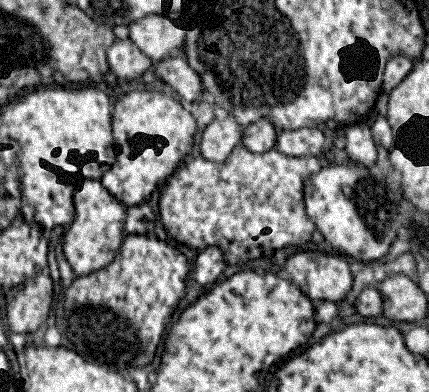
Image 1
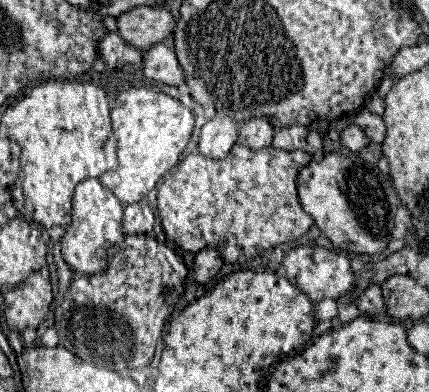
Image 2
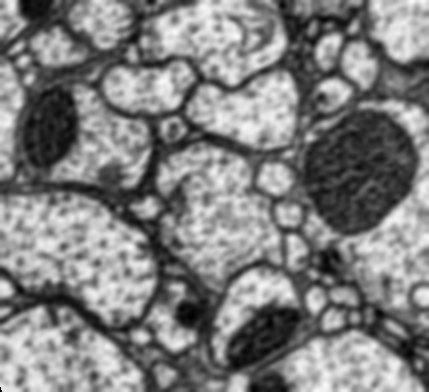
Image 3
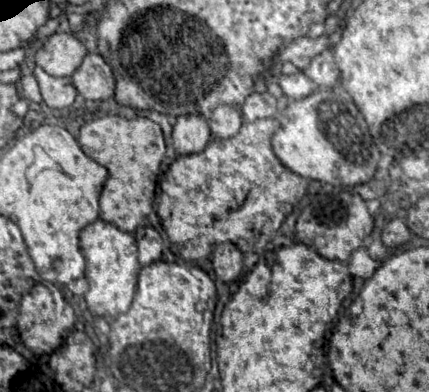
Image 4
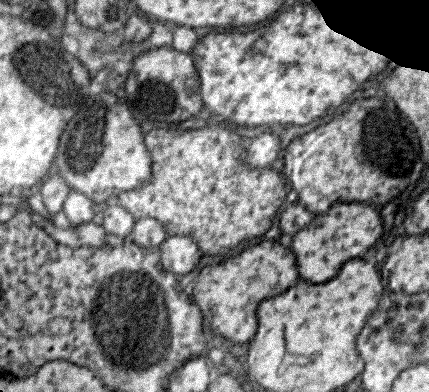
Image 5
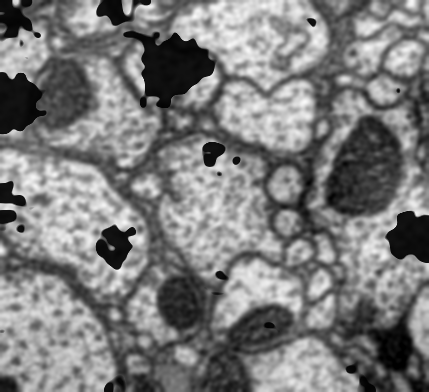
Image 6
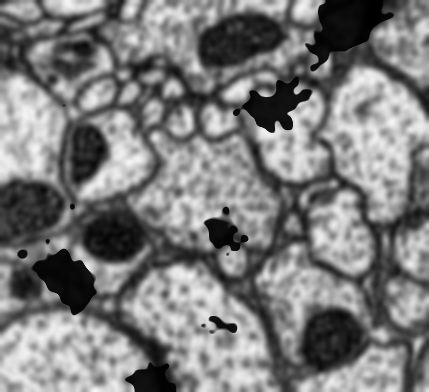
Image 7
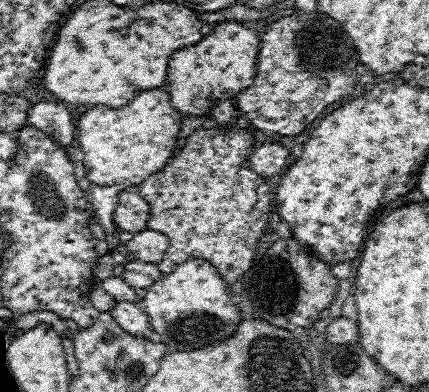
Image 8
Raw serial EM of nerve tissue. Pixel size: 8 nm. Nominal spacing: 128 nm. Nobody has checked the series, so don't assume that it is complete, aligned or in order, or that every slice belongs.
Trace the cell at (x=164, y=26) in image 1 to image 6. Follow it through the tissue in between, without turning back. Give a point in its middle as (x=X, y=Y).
(x=403, y=61)

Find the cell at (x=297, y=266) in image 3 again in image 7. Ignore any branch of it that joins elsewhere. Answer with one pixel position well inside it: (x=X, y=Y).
(x=151, y=114)

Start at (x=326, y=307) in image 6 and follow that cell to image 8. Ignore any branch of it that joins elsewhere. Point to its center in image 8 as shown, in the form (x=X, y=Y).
(x=129, y=316)

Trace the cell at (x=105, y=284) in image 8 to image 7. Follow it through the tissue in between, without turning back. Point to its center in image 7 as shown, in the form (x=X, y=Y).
(x=127, y=96)

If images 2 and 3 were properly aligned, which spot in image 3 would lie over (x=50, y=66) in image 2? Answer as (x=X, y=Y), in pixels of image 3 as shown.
(x=290, y=0)

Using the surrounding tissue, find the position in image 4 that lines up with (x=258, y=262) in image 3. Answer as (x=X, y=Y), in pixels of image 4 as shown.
(x=278, y=149)

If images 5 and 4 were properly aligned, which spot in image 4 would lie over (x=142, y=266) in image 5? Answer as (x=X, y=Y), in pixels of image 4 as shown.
(x=200, y=97)

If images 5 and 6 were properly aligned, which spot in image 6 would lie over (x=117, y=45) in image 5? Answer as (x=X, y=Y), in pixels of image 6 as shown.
(x=159, y=367)

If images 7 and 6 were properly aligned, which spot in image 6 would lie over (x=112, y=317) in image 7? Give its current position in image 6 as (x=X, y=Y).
(x=104, y=309)

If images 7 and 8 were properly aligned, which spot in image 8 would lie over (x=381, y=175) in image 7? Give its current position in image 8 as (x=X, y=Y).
(x=152, y=39)

